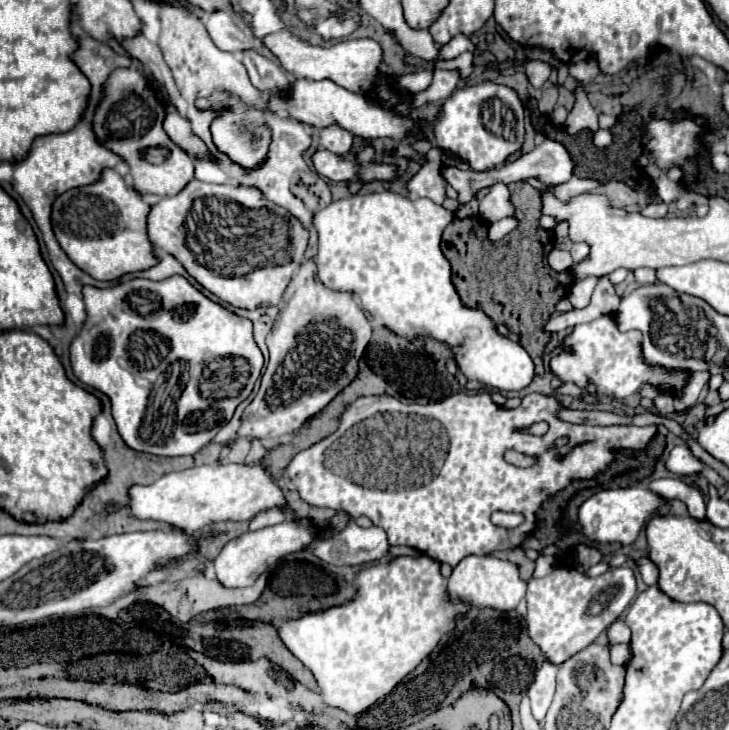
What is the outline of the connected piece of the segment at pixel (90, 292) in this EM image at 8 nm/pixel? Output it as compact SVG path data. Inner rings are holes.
M174 275L168 277L164 281L150 281L150 279L132 279L126 283L120 283L116 287L110 289L96 289L96 287L86 287L82 289L84 293L84 303L86 303L86 311L88 311L88 321L82 327L82 331L78 333L78 337L72 341L70 345L70 359L72 359L72 369L76 373L76 377L84 383L88 383L94 389L100 389L102 393L106 393L112 401L112 415L114 421L118 425L118 433L122 435L122 439L126 441L128 447L136 449L136 451L144 451L144 453L152 453L152 455L170 455L170 457L178 457L178 455L196 455L200 453L212 439L214 435L226 425L230 423L236 407L248 399L248 395L254 389L254 383L260 377L262 365L264 365L264 357L262 351L258 349L254 335L252 335L252 321L244 319L232 311L228 311L226 307L222 307L220 303L214 303L212 299L208 299L202 291L198 291L186 277ZM128 355L144 355L144 361L140 361L142 365L132 365L132 369L128 369ZM180 371L188 371L188 379L182 385L182 393L180 393Z

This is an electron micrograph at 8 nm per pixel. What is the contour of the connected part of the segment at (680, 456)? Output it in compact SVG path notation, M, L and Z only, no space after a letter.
M678 445L668 453L666 467L676 475L698 475L704 469L704 463L694 457L686 445Z

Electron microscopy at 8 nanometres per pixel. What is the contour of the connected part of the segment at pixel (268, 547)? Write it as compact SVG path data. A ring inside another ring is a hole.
M284 521L284 523L278 523L278 525L272 525L272 527L264 527L260 531L248 531L232 541L228 541L224 545L224 549L220 551L220 555L214 559L214 565L216 565L216 579L224 585L224 587L230 587L230 589L236 589L236 587L248 587L252 585L270 565L274 565L278 559L290 555L290 553L296 553L304 547L310 545L312 541L312 531L308 527L308 521L300 521L300 523L294 523L294 521Z

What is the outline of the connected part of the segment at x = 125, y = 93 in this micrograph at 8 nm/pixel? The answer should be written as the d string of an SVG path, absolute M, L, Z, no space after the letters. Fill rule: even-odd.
M130 67L116 69L110 75L110 81L106 81L106 99L100 103L100 107L96 111L94 131L96 131L96 137L98 137L98 141L102 145L110 147L114 153L118 153L118 155L122 155L126 159L126 163L130 165L130 177L132 177L134 189L138 189L140 193L154 193L154 195L166 197L166 195L180 193L194 179L194 163L182 149L178 149L178 145L174 145L174 141L162 129L164 107L154 97L152 89L148 89L146 81L148 79L138 69L130 69ZM142 111L144 111L144 119L148 119L144 135L142 135Z

